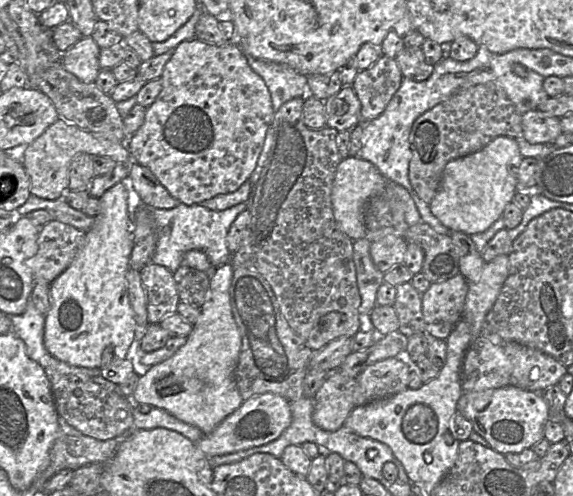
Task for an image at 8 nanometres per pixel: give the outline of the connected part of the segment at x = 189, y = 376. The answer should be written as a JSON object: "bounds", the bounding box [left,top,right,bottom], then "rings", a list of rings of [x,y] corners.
{"bounds":[132,263,243,434],"rings":[[[226,263],[214,268],[206,300],[186,343],[169,359],[156,364],[139,378],[132,394],[136,403],[163,409],[177,419],[210,434],[243,403],[235,370],[241,351],[241,335],[232,314],[230,286],[234,267]]]}

